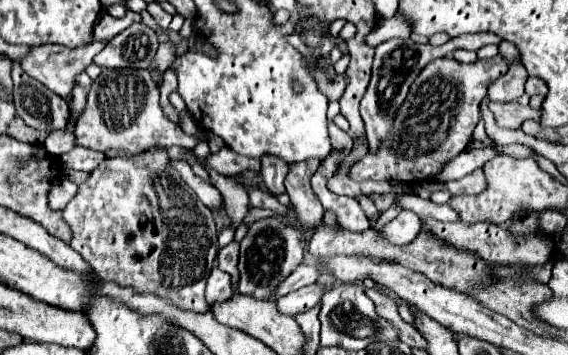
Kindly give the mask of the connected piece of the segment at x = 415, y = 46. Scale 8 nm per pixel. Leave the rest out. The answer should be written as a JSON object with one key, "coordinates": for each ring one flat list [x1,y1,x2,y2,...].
{"coordinates":[[468,33,468,35,460,35,450,39,446,45,434,47,430,43,420,45,414,41,402,41,402,39,392,39,392,41,384,41,376,47,376,57,374,57,374,67,372,67,372,79,368,85,366,95,362,97,360,103,360,115,364,119,366,125,366,137,368,137,368,145,370,145,370,153,376,153,380,147,380,141,388,137,388,133,394,129,394,121,396,121,396,113,400,109,400,105,404,103,408,89,412,85,412,81,418,77,418,73,422,71,422,67,426,67,432,59,438,57,448,57,452,55,452,51,456,47,464,47,464,49,472,49,478,51,484,45,490,43,500,43,502,39,498,39,494,33]]}

